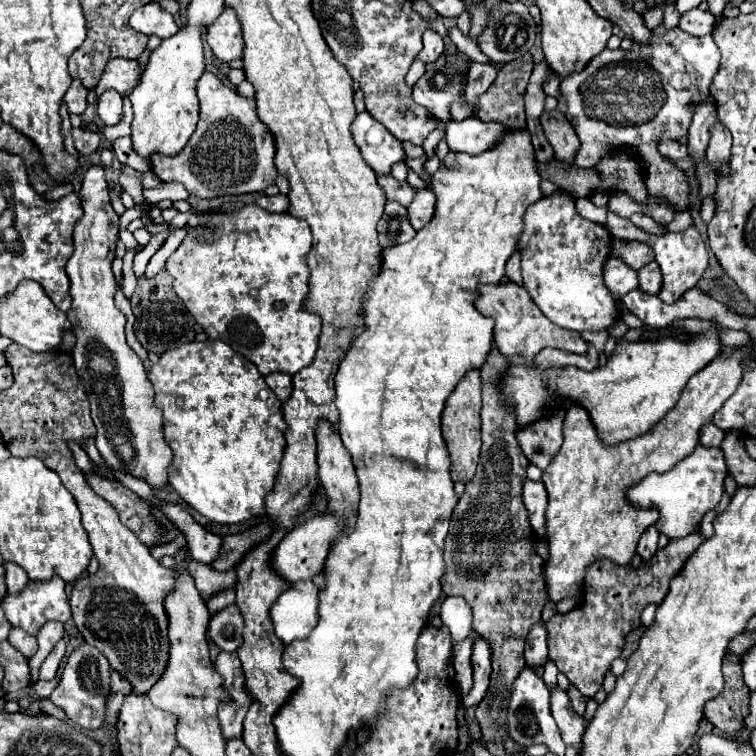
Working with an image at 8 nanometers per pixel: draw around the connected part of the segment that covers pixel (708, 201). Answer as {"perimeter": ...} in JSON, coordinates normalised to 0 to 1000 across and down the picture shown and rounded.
{"perimeter":[[[943,259],[934,262],[929,267],[927,272],[927,287],[933,296],[937,296],[939,291],[943,288],[946,282],[946,263]]]}

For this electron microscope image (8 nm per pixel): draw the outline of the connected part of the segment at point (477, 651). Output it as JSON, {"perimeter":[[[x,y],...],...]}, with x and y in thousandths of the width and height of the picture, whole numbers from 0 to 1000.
{"perimeter":[[[634,841],[628,844],[626,852],[626,910],[623,915],[612,923],[612,934],[631,934],[647,907],[647,892],[649,892],[649,862],[647,862],[647,849],[636,847]]]}

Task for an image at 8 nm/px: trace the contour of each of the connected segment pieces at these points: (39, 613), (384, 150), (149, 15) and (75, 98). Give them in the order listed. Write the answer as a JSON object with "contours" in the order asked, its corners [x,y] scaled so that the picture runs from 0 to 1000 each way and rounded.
{"contours":[[[[70,762],[67,767],[57,767],[57,770],[36,770],[36,775],[25,783],[25,786],[7,786],[1,791],[1,802],[7,810],[7,817],[15,823],[17,831],[28,831],[44,841],[49,841],[49,836],[54,833],[54,828],[60,823],[67,820],[78,820],[78,823],[89,823],[94,817],[94,804],[91,804],[91,794],[89,794],[89,783],[86,783],[86,770],[78,762]]],[[[488,148],[472,151],[464,167],[464,177],[483,214],[493,222],[496,230],[512,233],[522,214],[538,209],[533,201],[533,188],[525,185],[507,164],[499,164]]],[[[197,3],[189,11],[184,11],[181,16],[176,16],[171,32],[173,32],[173,37],[179,37],[187,45],[194,45],[194,48],[205,45],[210,50],[224,50],[237,40],[229,21],[205,3]]],[[[97,106],[97,111],[91,114],[83,135],[89,138],[91,151],[110,151],[115,143],[115,119],[110,116],[110,111],[104,106]]]]}

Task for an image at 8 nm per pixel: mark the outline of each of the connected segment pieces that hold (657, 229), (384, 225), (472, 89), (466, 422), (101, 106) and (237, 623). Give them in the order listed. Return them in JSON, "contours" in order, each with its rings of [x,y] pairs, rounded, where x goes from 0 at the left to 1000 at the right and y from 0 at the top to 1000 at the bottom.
{"contours":[[[[837,283],[832,291],[837,294],[837,299],[848,302],[853,310],[880,310],[880,307],[882,307],[880,299],[866,296],[866,294],[864,294],[858,286],[853,286],[853,283]]],[[[520,267],[509,270],[509,280],[501,291],[499,304],[501,304],[501,323],[507,328],[541,320],[549,312],[549,304],[538,288],[538,275]]],[[[620,85],[618,95],[618,114],[615,114],[615,130],[620,140],[626,143],[626,153],[631,153],[631,138],[634,127],[644,122],[644,116],[652,111],[657,101],[657,93],[649,85]]],[[[623,489],[604,508],[604,513],[589,529],[583,548],[583,574],[597,603],[597,632],[599,638],[620,638],[628,630],[636,595],[636,500],[634,489]]],[[[136,122],[128,138],[131,156],[139,167],[152,167],[163,156],[163,130],[155,122]]],[[[311,799],[284,810],[276,820],[276,841],[298,862],[313,860],[313,854],[319,852],[319,836],[321,836],[321,820]]]]}

